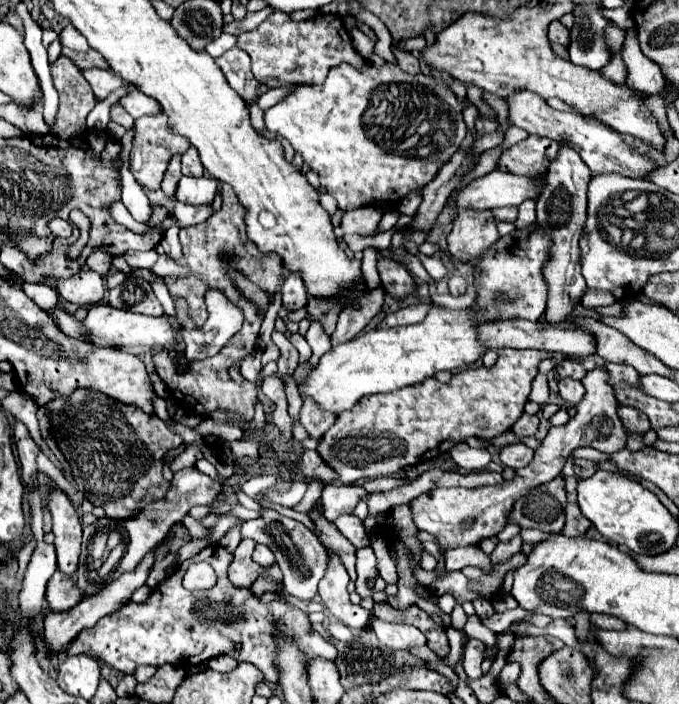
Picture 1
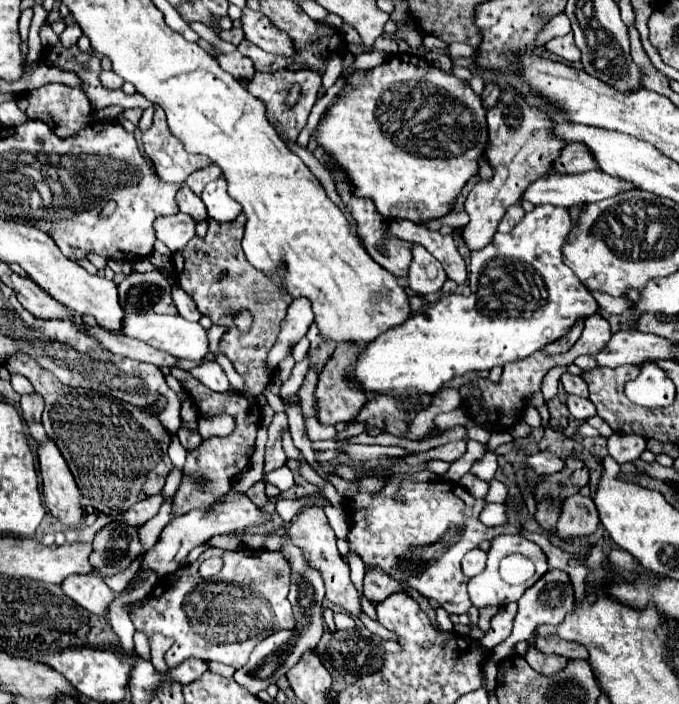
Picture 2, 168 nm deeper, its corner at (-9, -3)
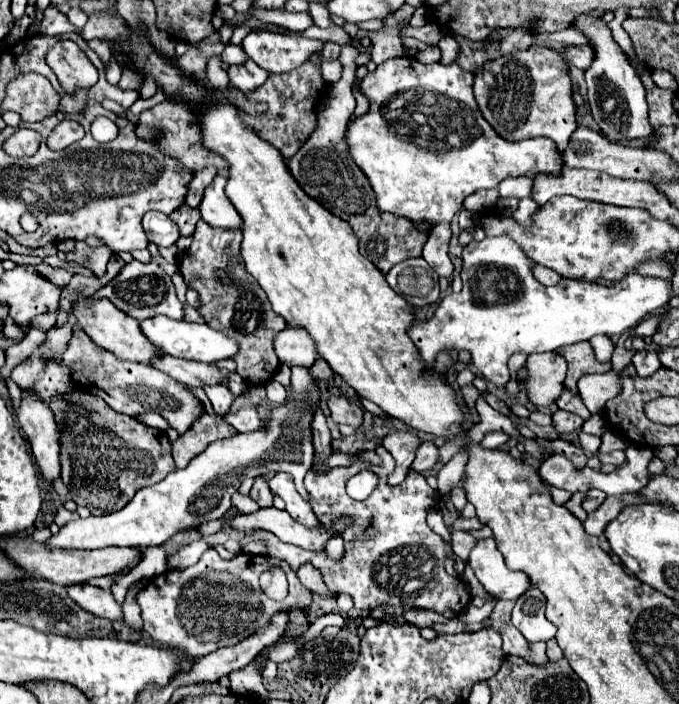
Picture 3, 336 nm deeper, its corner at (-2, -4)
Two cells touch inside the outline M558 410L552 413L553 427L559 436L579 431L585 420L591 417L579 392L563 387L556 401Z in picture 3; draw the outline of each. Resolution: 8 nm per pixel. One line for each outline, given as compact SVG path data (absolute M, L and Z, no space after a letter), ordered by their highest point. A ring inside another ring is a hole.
M563 387L560 392L560 397L556 401L559 409L565 409L575 415L580 415L581 419L588 420L591 417L590 411L584 405L582 396L579 392L573 392L568 387Z
M559 408L552 413L551 417L553 427L559 436L579 431L585 422L585 419L581 419L580 415L575 415L575 413Z

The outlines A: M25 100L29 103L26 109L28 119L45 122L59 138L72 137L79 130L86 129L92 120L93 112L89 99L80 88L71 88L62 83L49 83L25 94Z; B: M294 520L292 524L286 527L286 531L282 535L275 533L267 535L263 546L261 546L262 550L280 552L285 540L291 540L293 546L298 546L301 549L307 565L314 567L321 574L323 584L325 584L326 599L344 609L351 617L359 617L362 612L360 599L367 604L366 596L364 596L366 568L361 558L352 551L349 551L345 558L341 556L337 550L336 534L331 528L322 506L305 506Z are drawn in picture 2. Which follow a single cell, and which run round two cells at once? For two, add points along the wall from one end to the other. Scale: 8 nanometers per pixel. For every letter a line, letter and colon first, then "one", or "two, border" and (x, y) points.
A: one
B: two, border (344, 559), (348, 564), (349, 577), (352, 584), (361, 598)

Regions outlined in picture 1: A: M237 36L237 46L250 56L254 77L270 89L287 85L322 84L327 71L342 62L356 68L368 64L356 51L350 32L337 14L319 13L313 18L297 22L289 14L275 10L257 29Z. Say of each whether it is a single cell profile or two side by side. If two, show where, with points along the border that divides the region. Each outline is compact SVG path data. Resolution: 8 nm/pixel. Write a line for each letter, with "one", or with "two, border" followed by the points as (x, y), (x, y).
A: one

